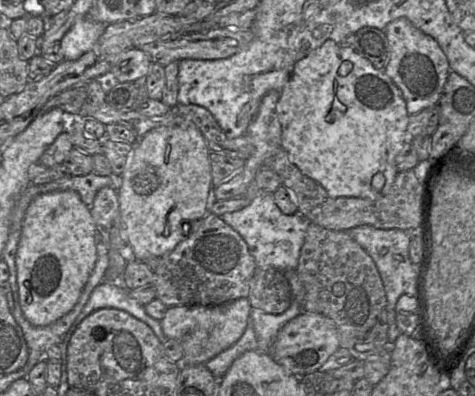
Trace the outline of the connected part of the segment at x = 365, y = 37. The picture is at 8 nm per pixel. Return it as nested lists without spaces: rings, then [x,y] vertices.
[[[363,27],[354,34],[355,50],[376,69],[384,70],[389,60],[389,42],[384,30]]]

